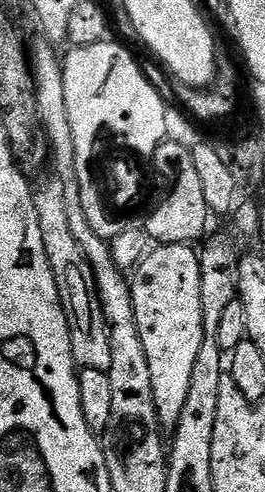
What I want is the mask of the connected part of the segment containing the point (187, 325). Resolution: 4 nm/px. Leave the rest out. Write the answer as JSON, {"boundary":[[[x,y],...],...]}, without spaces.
{"boundary":[[[167,243],[152,248],[136,264],[137,276],[132,276],[133,308],[139,325],[139,337],[147,353],[147,365],[151,369],[151,389],[155,393],[157,415],[162,428],[173,429],[179,421],[183,407],[187,405],[187,393],[191,390],[191,373],[204,343],[203,301],[200,297],[200,254],[188,243]]]}

